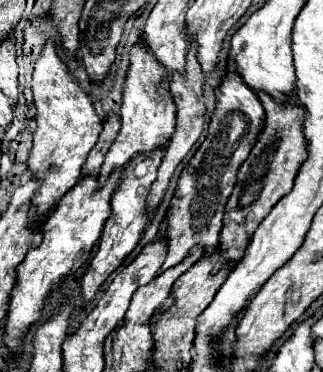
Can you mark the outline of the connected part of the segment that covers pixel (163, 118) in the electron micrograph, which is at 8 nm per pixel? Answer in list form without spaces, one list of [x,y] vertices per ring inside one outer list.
[[[138,44],[130,54],[130,70],[124,82],[124,102],[120,110],[120,132],[112,146],[108,148],[104,162],[100,166],[100,180],[104,182],[116,168],[126,166],[136,154],[150,154],[154,150],[166,148],[168,140],[174,132],[176,122],[176,106],[172,102],[168,84],[164,82],[164,66],[156,62],[154,54],[146,48],[146,44]]]

